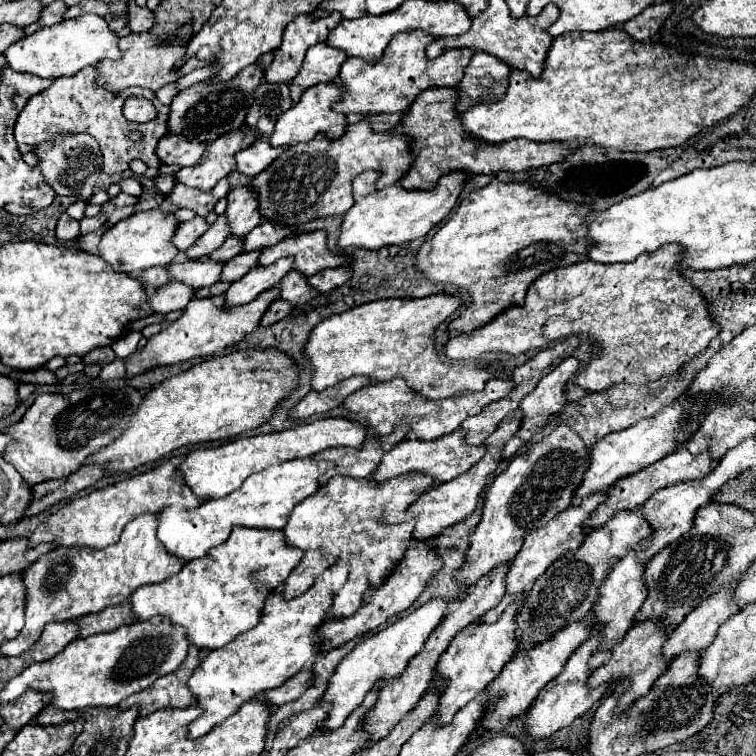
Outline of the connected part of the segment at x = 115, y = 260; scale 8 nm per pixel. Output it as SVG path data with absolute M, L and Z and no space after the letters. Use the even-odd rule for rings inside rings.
M151 209L151 211L143 211L143 213L135 213L123 221L119 221L117 225L113 225L99 243L99 257L105 259L115 271L121 273L137 273L137 271L145 271L149 267L165 267L169 265L175 255L179 253L171 243L169 237L173 235L173 231L177 229L177 221L171 217L171 213L163 213L159 209Z

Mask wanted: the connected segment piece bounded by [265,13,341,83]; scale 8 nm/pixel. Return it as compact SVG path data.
M333 13L325 19L313 19L311 15L299 15L287 25L281 45L275 49L271 65L265 69L267 83L289 83L297 75L305 51L317 43L323 43L331 29L341 21L341 15Z

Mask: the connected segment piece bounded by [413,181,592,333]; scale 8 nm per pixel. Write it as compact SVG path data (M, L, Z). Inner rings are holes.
M493 181L463 199L447 225L415 251L413 267L427 283L457 285L469 293L471 303L449 323L451 333L467 333L491 321L501 309L523 303L525 291L537 275L585 261L585 247L589 243L585 243L583 233L573 237L573 231L579 228L587 231L585 225L591 220L590 207L561 203L561 199L553 199L553 195L533 191L529 183Z

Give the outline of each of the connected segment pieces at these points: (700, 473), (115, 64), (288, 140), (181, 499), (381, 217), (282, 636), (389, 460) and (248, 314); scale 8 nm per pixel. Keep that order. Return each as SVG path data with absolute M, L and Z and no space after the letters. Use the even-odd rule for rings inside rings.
M679 449L679 451L675 451L675 453L669 453L667 457L655 461L653 465L649 465L649 467L645 467L645 469L633 473L633 475L627 475L627 477L619 479L619 481L615 483L615 487L609 491L609 499L607 499L605 503L601 503L601 505L591 513L587 525L589 525L591 529L593 529L593 527L601 527L603 523L607 523L607 519L613 515L613 511L639 507L641 503L645 503L645 501L653 495L653 491L659 491L661 487L667 487L669 483L681 483L681 481L685 481L685 479L703 479L703 477L709 475L715 467L717 467L717 463L711 459L709 451L703 451L703 453L693 455L693 453L685 451L685 449Z
M137 33L137 35L121 37L119 45L121 45L121 59L119 61L109 61L109 59L101 61L97 65L99 77L95 79L95 83L99 87L105 87L105 89L109 89L113 93L121 93L123 89L127 89L131 85L145 87L145 89L151 89L153 93L157 93L163 85L173 83L179 77L191 73L193 69L203 67L203 63L193 57L193 59L185 61L179 71L173 71L175 63L185 59L185 47L187 47L187 43L183 43L183 45L179 45L179 43L167 43L167 45L163 45L163 43L157 43L157 39L153 39L149 33Z
M321 83L307 89L301 95L301 101L279 117L279 121L275 123L275 131L269 137L269 143L273 147L289 147L299 141L311 141L317 133L323 133L327 139L339 139L345 133L347 121L345 121L345 115L337 115L331 109L333 99L337 99L337 95L341 95L341 89L335 83Z
M171 457L163 461L161 467L155 467L147 473L135 475L131 479L123 479L105 489L93 491L85 497L79 497L55 513L51 513L27 539L29 547L37 543L55 543L59 547L87 547L87 549L103 549L111 543L119 541L119 535L127 521L141 513L157 513L165 507L183 507L193 509L199 505L199 499L185 487L181 475L177 475L177 467L185 457Z
M451 173L445 175L431 191L407 191L399 183L385 187L381 191L373 191L371 195L355 201L355 205L343 215L337 247L341 251L345 251L347 247L381 249L387 245L401 245L425 237L435 225L439 225L451 213L463 189L463 181L463 173Z
M343 555L333 567L329 567L323 575L317 577L311 589L307 589L303 595L295 599L283 599L279 593L269 593L265 599L265 605L261 609L259 623L237 635L233 643L211 651L205 661L193 671L189 679L189 691L197 699L197 705L203 709L201 717L189 725L189 739L197 739L207 735L215 725L231 717L239 707L267 689L281 687L289 677L293 677L297 671L305 667L305 663L315 659L315 651L319 645L319 639L315 637L315 627L323 623L327 617L325 611L329 609L331 595L337 587L337 583L347 581L349 561Z
M457 429L449 435L443 435L441 439L435 441L417 441L417 439L403 439L401 443L397 443L391 451L387 451L379 463L379 467L369 475L369 481L375 483L383 483L391 477L397 475L409 475L409 473L423 473L427 477L433 479L433 483L445 483L451 481L455 477L459 477L461 473L465 473L469 467L473 467L473 463L477 463L477 459L481 459L481 455L485 453L485 445L479 447L469 447L463 441L465 431Z
M269 289L269 291L265 291L265 295L259 295L257 299L253 299L253 303L245 303L241 307L235 307L233 311L225 311L225 307L221 307L221 295L191 301L177 321L167 325L167 329L159 331L157 335L149 337L143 351L137 349L131 357L123 359L125 369L127 369L125 379L145 373L147 369L153 369L157 365L177 365L183 361L191 361L195 357L209 357L209 355L215 355L217 351L225 349L227 345L239 343L245 335L249 335L259 325L261 315L269 307L269 303L275 301L277 297L279 297L277 289Z

